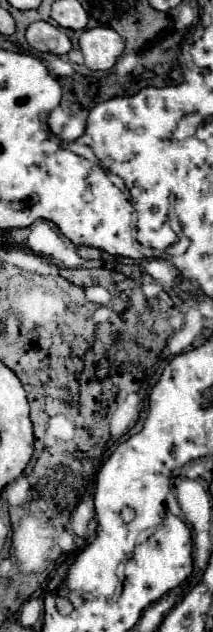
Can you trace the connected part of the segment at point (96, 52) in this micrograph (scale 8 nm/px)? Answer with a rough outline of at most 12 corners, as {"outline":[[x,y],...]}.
{"outline":[[108,26],[84,30],[80,50],[90,70],[108,70],[124,40]]}

